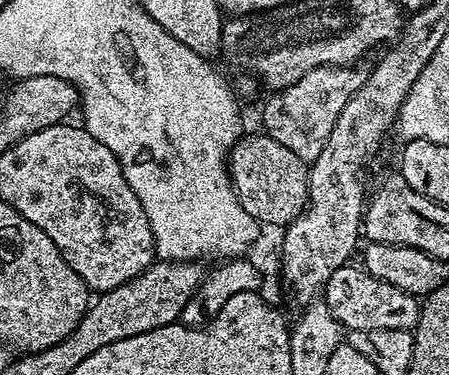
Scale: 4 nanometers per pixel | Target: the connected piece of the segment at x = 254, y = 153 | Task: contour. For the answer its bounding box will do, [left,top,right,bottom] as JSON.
[227,135,308,227]

